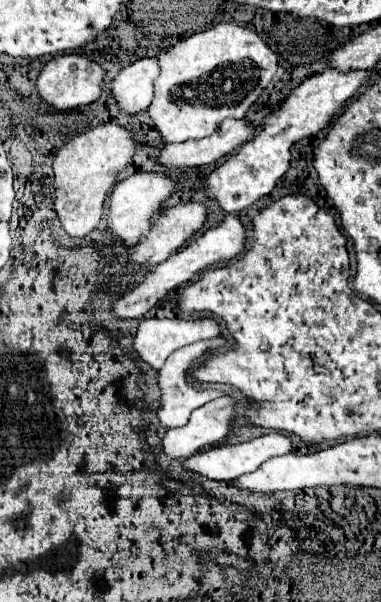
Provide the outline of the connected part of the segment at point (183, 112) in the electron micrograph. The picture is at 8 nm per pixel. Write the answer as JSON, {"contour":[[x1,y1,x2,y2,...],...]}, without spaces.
{"contour":[[218,23,208,31,196,33,182,43,170,47,168,51,160,53,158,59,162,73,154,83,154,99,148,107,148,113,166,143,202,139,212,135,224,119,244,119,248,109,268,87,278,69,278,57,268,47,268,43,258,33,236,23]]}

